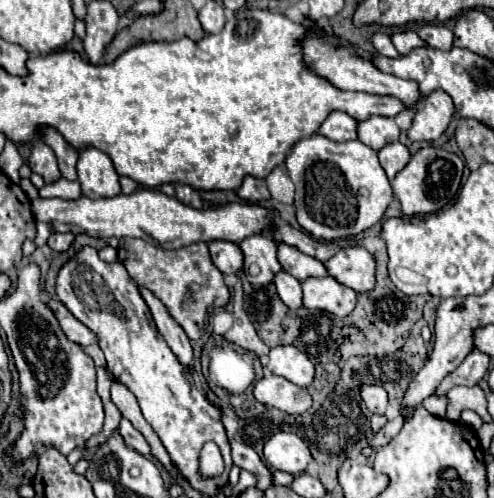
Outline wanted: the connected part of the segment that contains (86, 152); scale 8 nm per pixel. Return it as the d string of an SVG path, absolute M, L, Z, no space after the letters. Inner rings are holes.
M84 147L76 165L78 181L82 185L82 195L88 199L100 197L116 197L120 195L118 173L110 161L110 157L96 147Z

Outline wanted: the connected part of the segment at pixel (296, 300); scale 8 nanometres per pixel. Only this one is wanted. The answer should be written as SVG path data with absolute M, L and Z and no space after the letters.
M280 271L280 273L274 275L274 285L276 285L276 291L278 291L284 305L288 305L290 309L300 309L302 307L302 289L300 289L298 279Z

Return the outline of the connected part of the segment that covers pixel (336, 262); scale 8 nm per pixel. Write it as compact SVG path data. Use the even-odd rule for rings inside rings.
M348 247L324 261L328 275L338 283L354 289L356 293L366 293L374 285L374 257L362 247Z

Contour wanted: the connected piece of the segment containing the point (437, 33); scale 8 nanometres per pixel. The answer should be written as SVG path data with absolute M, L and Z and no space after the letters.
M422 25L418 29L418 37L434 49L448 51L452 49L452 31L446 25Z

